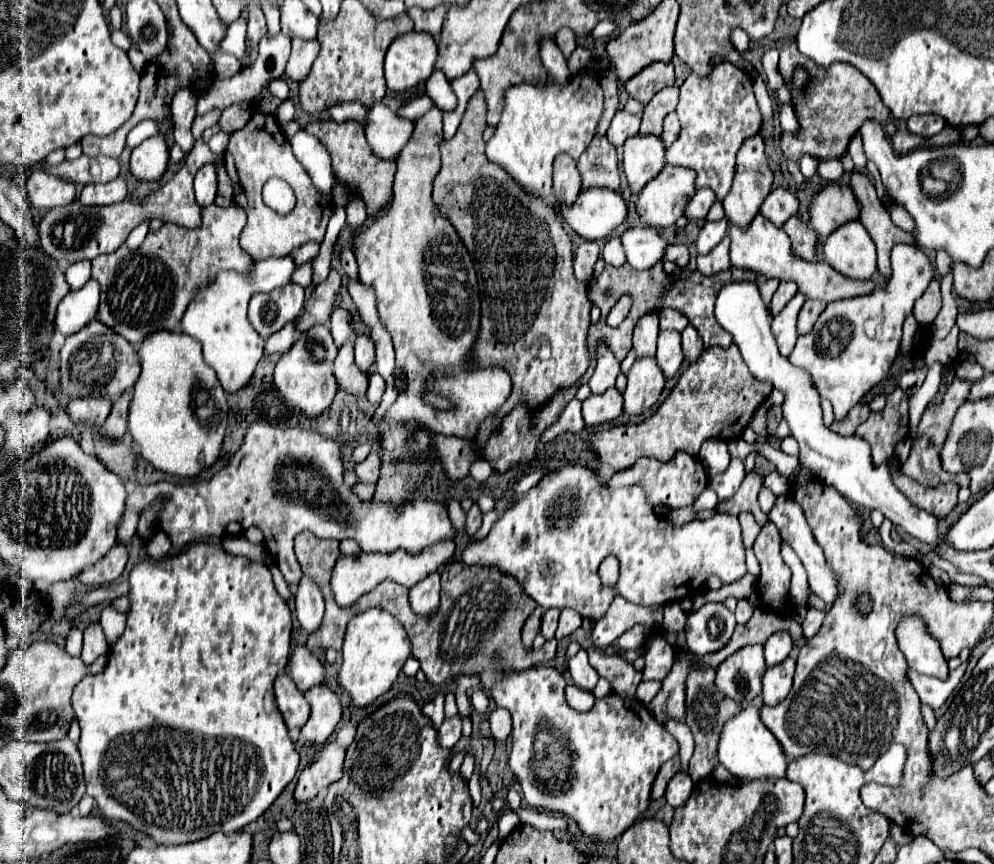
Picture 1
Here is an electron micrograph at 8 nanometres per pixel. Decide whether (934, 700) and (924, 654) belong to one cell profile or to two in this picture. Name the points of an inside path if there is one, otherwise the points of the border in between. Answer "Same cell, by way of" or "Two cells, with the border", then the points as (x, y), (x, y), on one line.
Two cells, with the border (907, 668), (917, 671), (919, 674), (937, 677), (941, 680), (948, 679), (951, 671)

